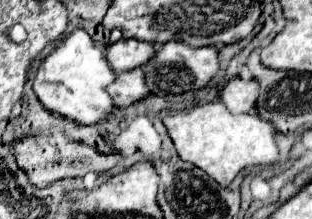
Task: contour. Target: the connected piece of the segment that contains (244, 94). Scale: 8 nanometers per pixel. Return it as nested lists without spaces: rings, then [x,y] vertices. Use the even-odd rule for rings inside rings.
[[[232,78],[220,92],[222,102],[236,114],[254,112],[258,96],[260,96],[260,84],[256,80],[242,80],[242,78]]]

